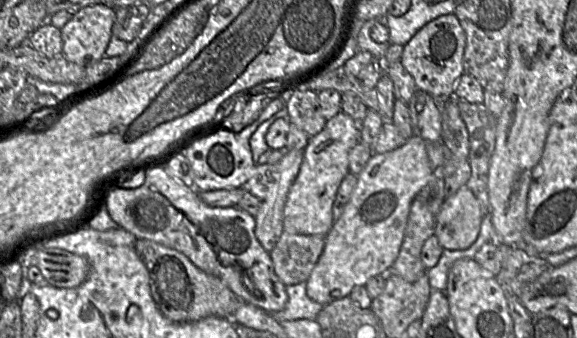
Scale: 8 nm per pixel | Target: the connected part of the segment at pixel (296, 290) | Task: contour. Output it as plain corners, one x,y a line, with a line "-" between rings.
306,282
286,286
287,303
281,311
270,313
276,320
316,320
323,306
311,300
306,294

